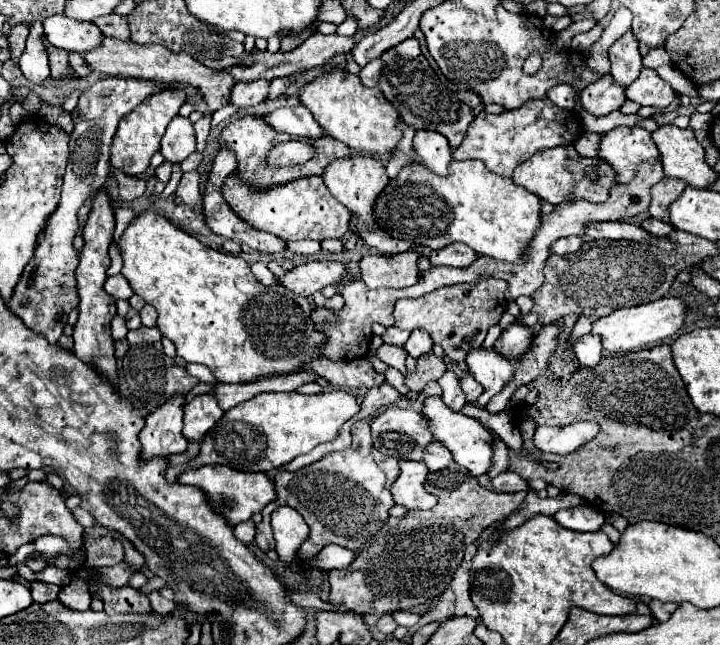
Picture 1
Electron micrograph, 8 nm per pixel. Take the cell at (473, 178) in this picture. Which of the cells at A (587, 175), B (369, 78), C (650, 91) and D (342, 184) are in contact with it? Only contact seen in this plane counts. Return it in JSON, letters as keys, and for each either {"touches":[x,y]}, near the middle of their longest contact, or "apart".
{"A":{"touches":[527,188]},"B":"apart","C":"apart","D":{"touches":[381,225]}}

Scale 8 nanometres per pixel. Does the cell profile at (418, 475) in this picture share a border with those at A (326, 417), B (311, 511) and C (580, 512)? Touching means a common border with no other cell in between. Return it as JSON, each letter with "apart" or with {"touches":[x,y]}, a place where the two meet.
{"A":"apart","B":{"touches":[392,496]},"C":"apart"}

